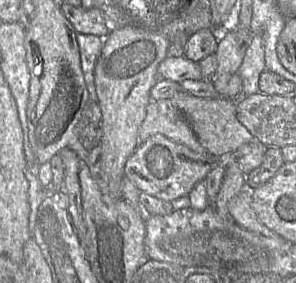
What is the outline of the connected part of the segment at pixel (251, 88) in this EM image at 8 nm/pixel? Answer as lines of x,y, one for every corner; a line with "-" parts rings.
253,34
252,42
238,70
242,78
242,96
260,92
259,77
265,70
264,39
260,34

